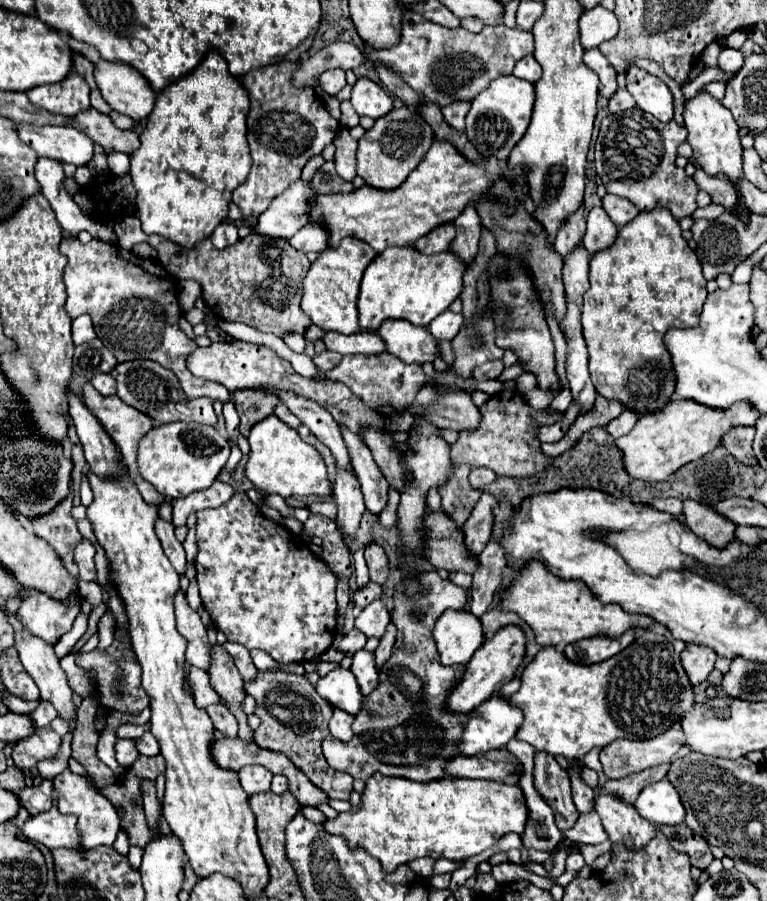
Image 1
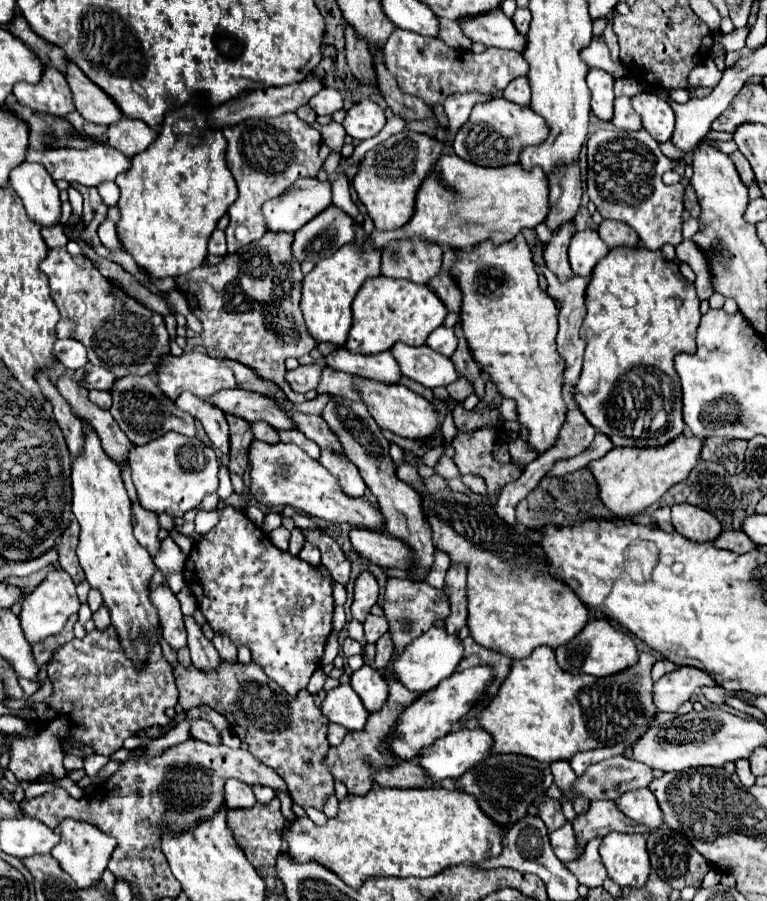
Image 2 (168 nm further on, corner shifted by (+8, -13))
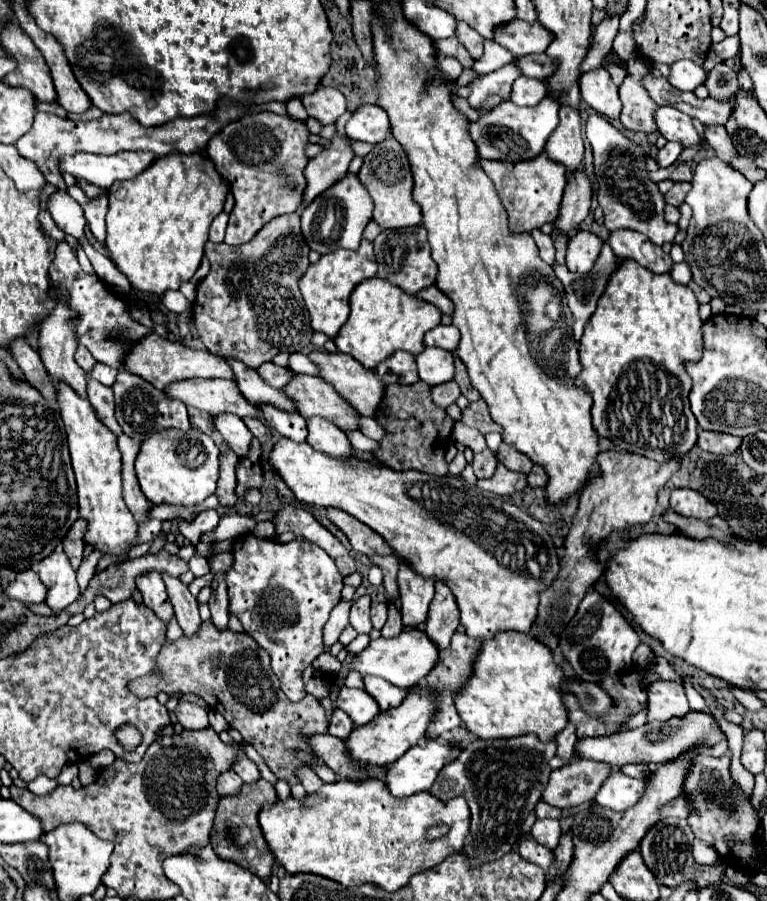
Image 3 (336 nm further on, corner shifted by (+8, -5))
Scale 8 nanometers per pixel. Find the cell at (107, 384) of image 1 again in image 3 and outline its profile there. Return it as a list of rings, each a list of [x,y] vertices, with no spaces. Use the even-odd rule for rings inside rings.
[[[88,381],[88,399],[90,399],[96,415],[100,417],[100,421],[104,421],[104,425],[108,425],[108,429],[114,435],[121,435],[123,431],[114,417],[112,389],[106,385],[100,385],[98,381]]]

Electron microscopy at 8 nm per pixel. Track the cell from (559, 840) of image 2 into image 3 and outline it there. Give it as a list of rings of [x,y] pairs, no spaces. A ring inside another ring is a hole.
[[[536,819],[536,823],[530,829],[530,835],[536,843],[548,849],[556,849],[560,841],[560,825],[556,819]]]

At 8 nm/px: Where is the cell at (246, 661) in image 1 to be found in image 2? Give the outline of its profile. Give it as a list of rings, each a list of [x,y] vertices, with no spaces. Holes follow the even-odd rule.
[[[216,635],[216,637],[212,639],[212,643],[214,643],[216,651],[220,653],[222,661],[226,661],[226,663],[236,663],[236,653],[238,653],[238,649],[236,649],[236,645],[234,645],[226,635]]]

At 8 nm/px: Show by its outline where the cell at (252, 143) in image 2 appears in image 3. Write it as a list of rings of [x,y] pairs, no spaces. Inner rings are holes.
[[[262,111],[226,125],[208,141],[208,159],[212,159],[216,171],[228,181],[234,195],[234,209],[224,239],[226,245],[242,245],[274,217],[290,215],[300,209],[306,189],[304,167],[308,165],[308,157],[304,149],[308,135],[302,121]]]

